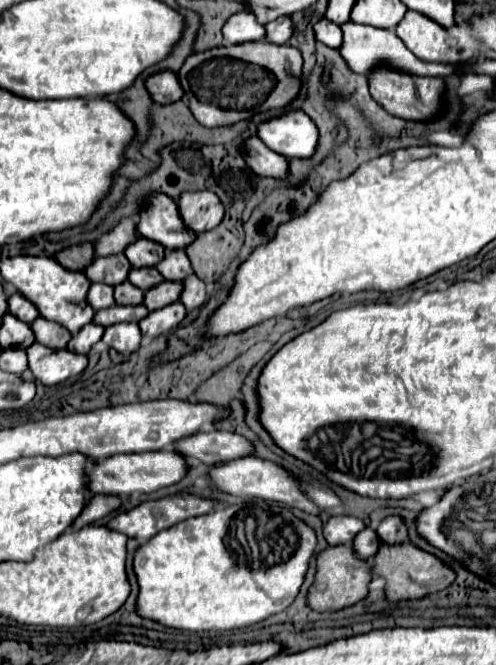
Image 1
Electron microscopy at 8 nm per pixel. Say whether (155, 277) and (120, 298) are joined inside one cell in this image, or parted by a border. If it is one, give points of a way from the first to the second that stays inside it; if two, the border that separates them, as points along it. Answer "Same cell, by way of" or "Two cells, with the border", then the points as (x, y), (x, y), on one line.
Two cells, with the border (127, 280), (131, 284), (133, 284), (133, 286), (137, 286), (137, 288), (140, 288), (144, 293)

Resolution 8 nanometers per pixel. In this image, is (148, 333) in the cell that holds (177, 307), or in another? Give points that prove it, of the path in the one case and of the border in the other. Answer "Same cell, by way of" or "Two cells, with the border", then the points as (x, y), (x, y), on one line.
Same cell, by way of (171, 309), (156, 322)

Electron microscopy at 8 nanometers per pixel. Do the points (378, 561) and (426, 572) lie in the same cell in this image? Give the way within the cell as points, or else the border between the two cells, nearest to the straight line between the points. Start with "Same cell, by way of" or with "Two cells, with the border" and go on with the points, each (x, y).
Same cell, by way of (412, 571)

